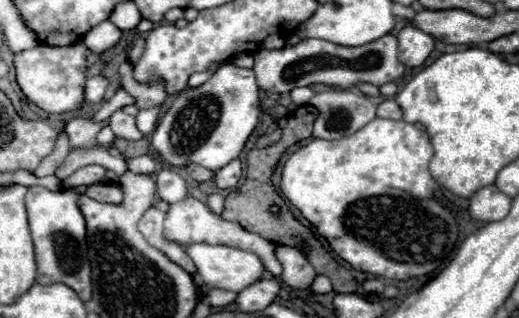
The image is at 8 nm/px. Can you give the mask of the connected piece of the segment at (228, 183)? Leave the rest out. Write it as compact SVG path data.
M234 159L226 167L214 173L214 183L218 189L232 189L238 185L240 177L242 177L242 167L240 167L240 161Z

